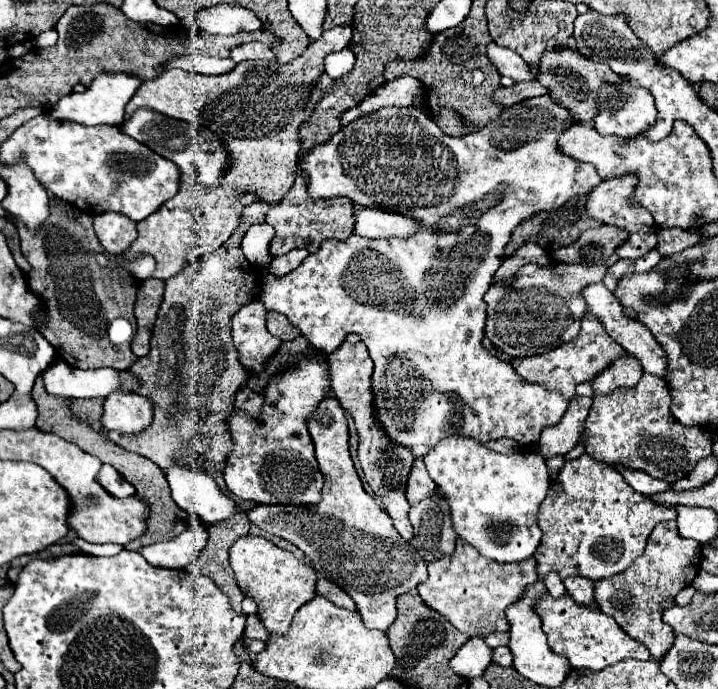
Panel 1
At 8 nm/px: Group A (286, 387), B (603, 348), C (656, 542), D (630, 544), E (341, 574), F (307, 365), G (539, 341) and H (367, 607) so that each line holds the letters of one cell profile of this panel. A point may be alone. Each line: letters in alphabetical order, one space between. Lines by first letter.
A F
B
C
D
E H
G

